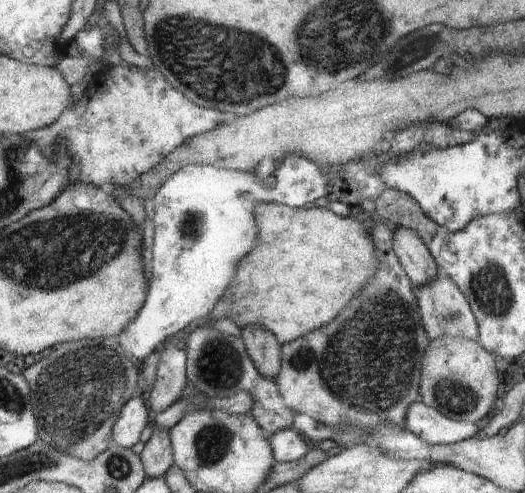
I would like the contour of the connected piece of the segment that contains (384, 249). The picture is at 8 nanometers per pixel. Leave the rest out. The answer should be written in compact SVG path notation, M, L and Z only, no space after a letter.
M368 221L369 233L373 238L373 244L375 244L375 250L377 250L377 260L379 260L379 268L375 272L375 276L367 282L367 286L363 288L363 292L359 292L359 296L355 300L351 300L351 304L347 304L347 308L343 308L343 312L339 312L339 316L335 316L335 320L331 320L331 324L323 326L323 328L317 328L313 332L309 332L307 336L292 340L282 344L282 358L281 369L277 374L274 381L279 388L279 394L283 398L283 404L292 410L294 413L305 413L311 416L317 423L323 423L337 432L341 432L343 428L357 428L357 430L363 430L363 428L375 428L379 426L381 422L389 422L397 428L403 428L405 426L404 417L407 414L407 410L411 404L421 401L420 393L420 374L422 369L422 356L430 343L425 332L425 327L421 322L421 313L415 300L414 287L412 286L409 276L405 272L405 269L400 266L398 258L393 255L392 250L392 238L394 232L391 231L387 225L372 223Z

